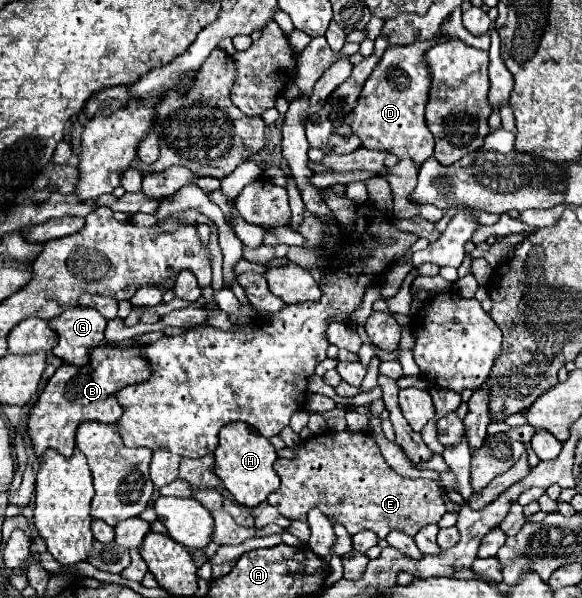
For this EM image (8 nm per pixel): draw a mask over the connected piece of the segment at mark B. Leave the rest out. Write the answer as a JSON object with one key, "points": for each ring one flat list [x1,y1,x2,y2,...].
{"points":[[103,341,91,351,91,361,87,365,75,367,71,363,63,363,55,371,29,415,29,437,33,441,37,457,47,447,53,447,67,457,73,453,73,441,79,423,115,423,123,415,117,393,127,385,143,383,151,377,151,363,145,357,143,349,145,345,141,343,133,343,131,347,119,347,115,343]]}

